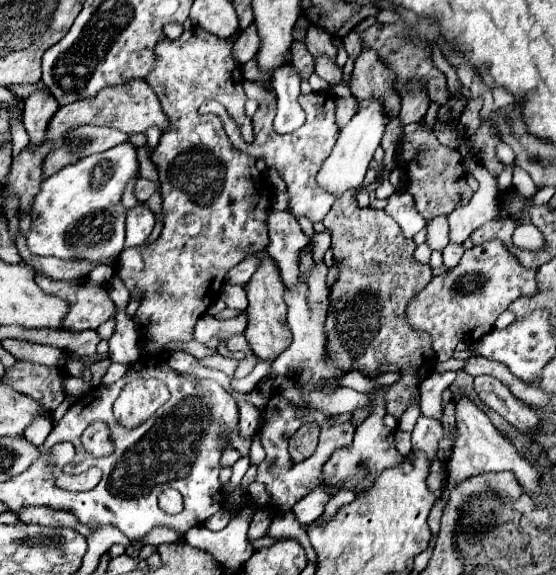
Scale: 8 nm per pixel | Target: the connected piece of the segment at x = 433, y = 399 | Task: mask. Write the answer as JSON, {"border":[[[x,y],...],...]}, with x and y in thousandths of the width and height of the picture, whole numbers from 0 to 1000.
{"border":[[[781,647],[755,668],[759,685],[759,720],[770,727],[795,727],[795,692],[791,692],[791,671],[813,671],[820,661],[820,647]]]}

